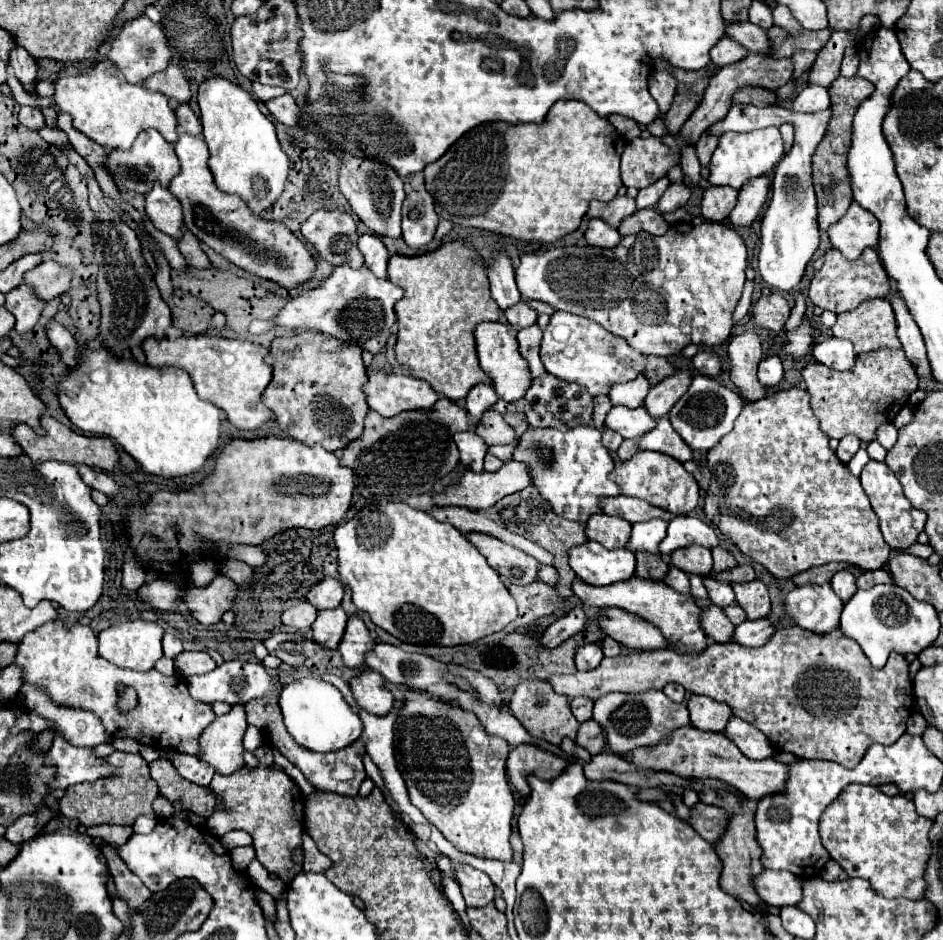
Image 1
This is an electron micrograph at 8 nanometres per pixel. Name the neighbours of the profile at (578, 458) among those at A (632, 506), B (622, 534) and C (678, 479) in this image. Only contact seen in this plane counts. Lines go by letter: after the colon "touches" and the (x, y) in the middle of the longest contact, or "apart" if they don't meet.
A: touches (607, 498)
B: touches (592, 515)
C: touches (615, 481)

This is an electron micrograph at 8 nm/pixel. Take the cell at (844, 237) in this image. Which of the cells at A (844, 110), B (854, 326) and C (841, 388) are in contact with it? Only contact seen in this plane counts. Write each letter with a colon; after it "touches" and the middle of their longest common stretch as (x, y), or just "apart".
A: touches (840, 217)
B: apart
C: apart

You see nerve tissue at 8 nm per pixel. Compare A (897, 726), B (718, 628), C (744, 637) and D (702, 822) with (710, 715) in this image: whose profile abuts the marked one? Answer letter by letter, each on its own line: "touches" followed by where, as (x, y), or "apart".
A: touches (715, 700)
B: apart
C: apart
D: apart

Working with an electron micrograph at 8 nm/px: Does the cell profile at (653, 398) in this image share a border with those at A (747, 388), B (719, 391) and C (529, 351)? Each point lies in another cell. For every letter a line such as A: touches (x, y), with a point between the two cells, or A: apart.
A: apart
B: touches (680, 397)
C: apart

